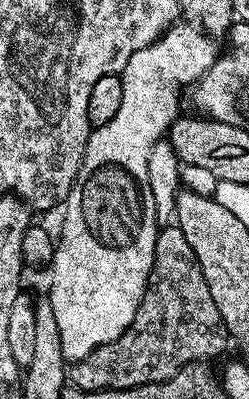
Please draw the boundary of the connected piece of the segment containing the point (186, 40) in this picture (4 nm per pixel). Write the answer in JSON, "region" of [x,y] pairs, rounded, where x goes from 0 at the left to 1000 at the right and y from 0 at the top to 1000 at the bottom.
{"region":[[[759,53],[703,55],[610,113],[514,143],[514,163],[498,163],[482,183],[498,246],[466,293],[361,331],[313,441],[257,501],[265,531],[249,539],[249,591],[229,591],[217,649],[193,667],[193,747],[241,825],[241,875],[273,905],[353,895],[353,885],[402,875],[402,865],[466,855],[518,825],[546,794],[546,774],[562,774],[643,576],[627,504],[610,504],[610,464],[594,459],[594,393],[610,393],[610,363],[655,348],[699,301],[719,296],[715,256],[731,248],[731,226],[843,188],[843,168],[884,135],[859,108],[863,100],[807,68]]]}

